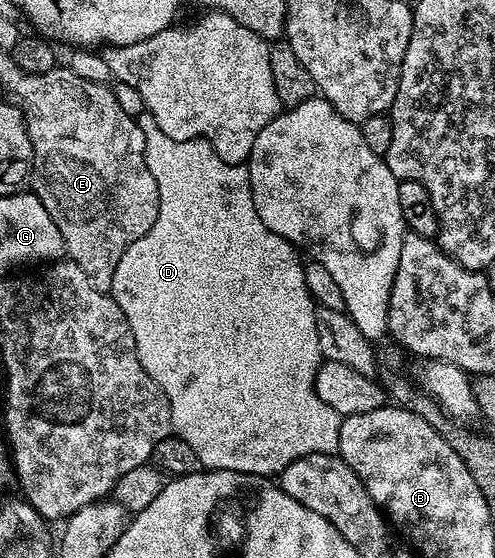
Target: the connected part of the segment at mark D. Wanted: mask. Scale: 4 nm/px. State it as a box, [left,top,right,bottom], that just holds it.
[110,113,342,477]

